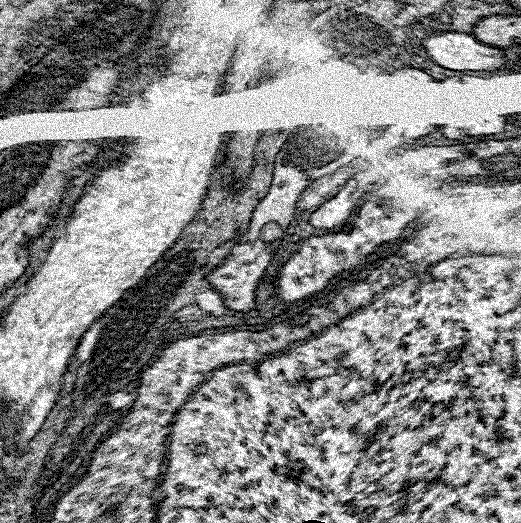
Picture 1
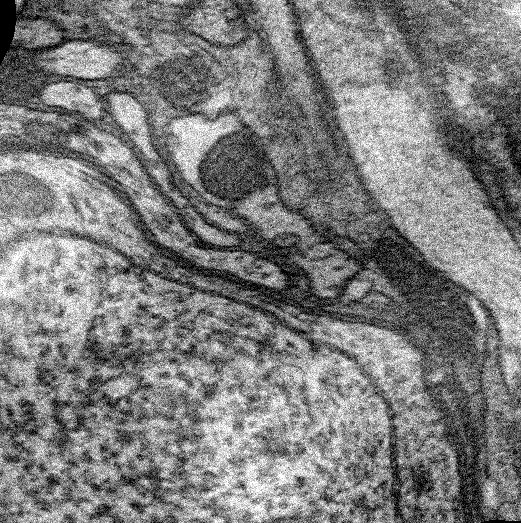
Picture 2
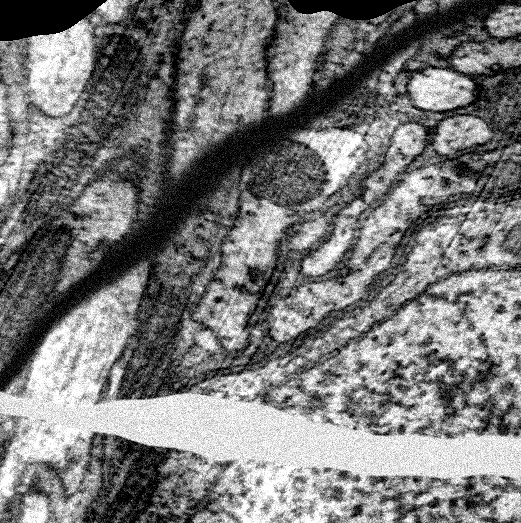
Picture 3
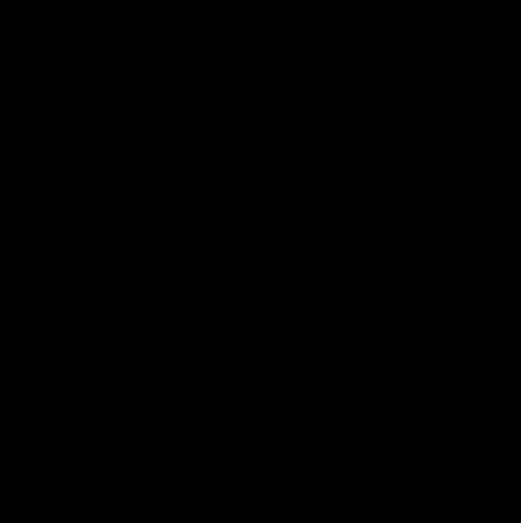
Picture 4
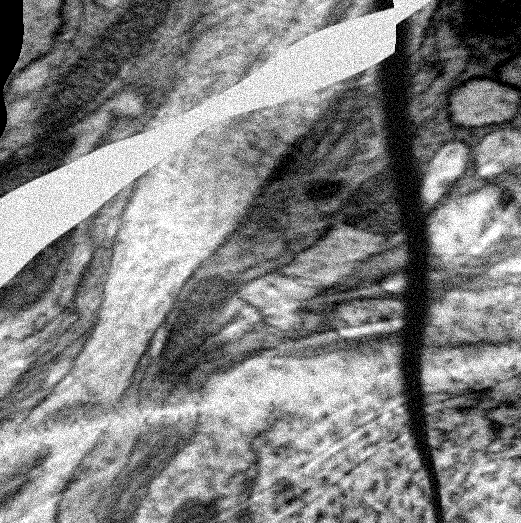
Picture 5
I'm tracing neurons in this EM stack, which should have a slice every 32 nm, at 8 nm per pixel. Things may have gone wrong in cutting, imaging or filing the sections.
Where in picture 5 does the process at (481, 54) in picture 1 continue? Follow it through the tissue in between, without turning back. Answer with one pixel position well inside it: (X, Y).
(480, 102)

